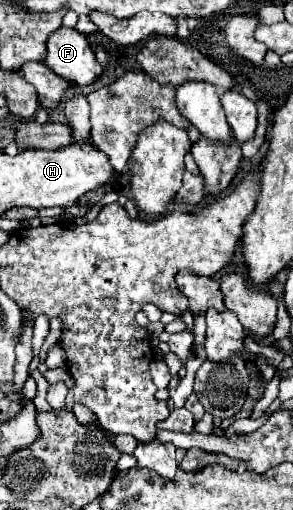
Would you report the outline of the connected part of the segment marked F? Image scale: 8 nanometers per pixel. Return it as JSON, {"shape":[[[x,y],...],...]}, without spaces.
{"shape":[[[60,26],[50,34],[42,64],[58,76],[82,86],[92,84],[102,74],[86,36],[68,26]]]}

